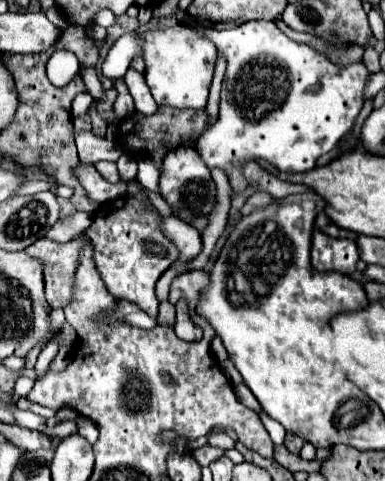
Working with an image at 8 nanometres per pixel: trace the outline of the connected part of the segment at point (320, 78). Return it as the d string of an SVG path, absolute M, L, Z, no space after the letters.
M251 20L231 30L213 30L199 26L193 26L193 30L201 34L201 38L211 40L217 48L217 56L225 58L227 62L227 80L223 80L219 118L209 130L199 136L195 150L199 152L207 168L221 168L227 174L235 194L241 194L247 188L247 180L241 172L245 162L265 160L277 166L281 172L307 172L315 168L315 160L321 154L331 152L339 144L339 140L353 128L353 122L363 106L363 88L369 76L369 70L363 66L363 62L339 68L337 64L331 64L325 54L287 38L275 22L267 20Z

